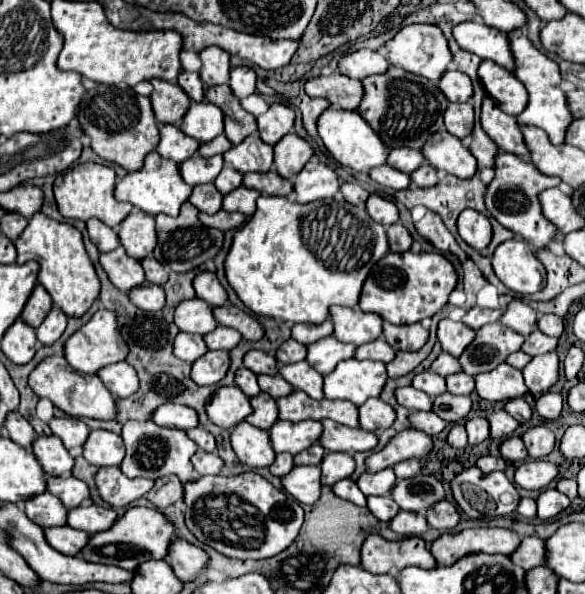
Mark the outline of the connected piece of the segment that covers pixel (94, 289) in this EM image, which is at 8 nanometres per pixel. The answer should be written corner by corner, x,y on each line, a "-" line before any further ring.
38,212
30,218
28,228
18,238
16,250
18,264
24,264
28,260
36,260
40,264
38,282
48,290
56,308
60,308
68,318
82,318
88,312
88,308
100,294
100,280
84,248
82,234
74,226
56,222

